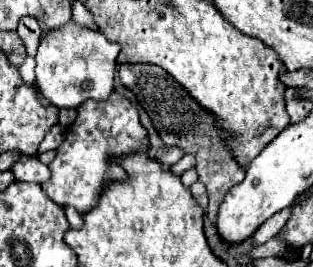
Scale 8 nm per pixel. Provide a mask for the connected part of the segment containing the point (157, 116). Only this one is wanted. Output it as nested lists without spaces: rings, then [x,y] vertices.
[[[120,65],[120,81],[126,89],[130,89],[136,95],[138,103],[150,115],[162,141],[166,145],[176,145],[184,153],[192,153],[196,157],[198,181],[202,181],[208,189],[208,197],[210,197],[208,217],[214,223],[224,195],[228,193],[230,187],[238,185],[244,177],[244,169],[238,163],[234,163],[234,157],[224,145],[224,133],[216,129],[212,115],[208,115],[208,111],[204,111],[184,91],[184,87],[180,87],[164,69],[156,65]]]

